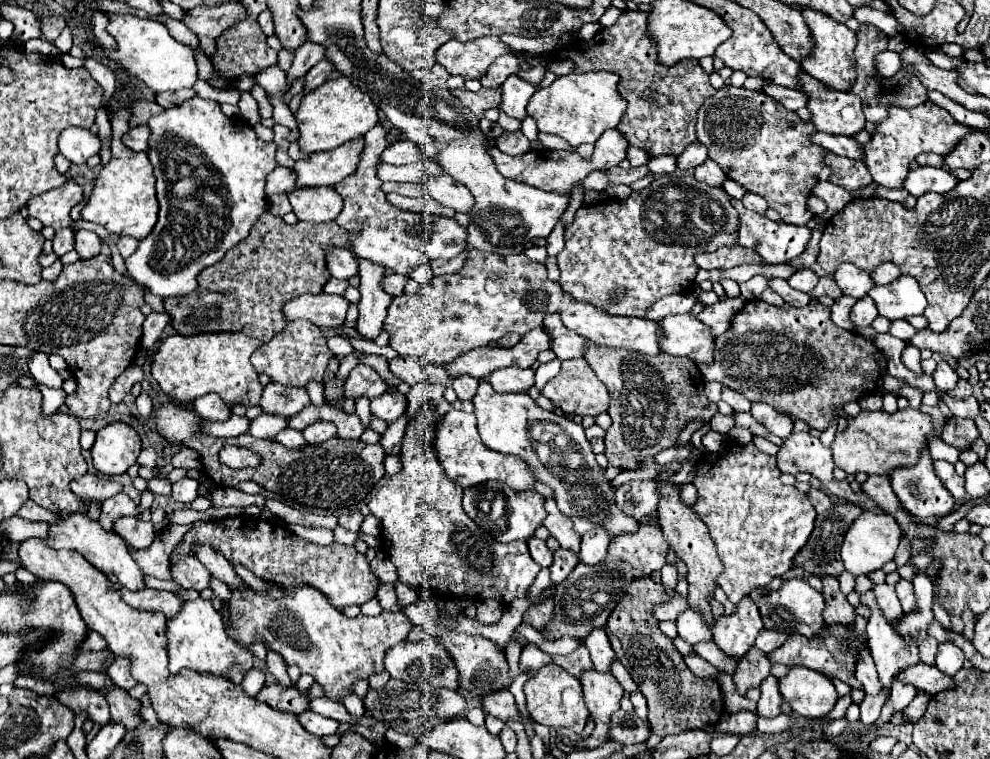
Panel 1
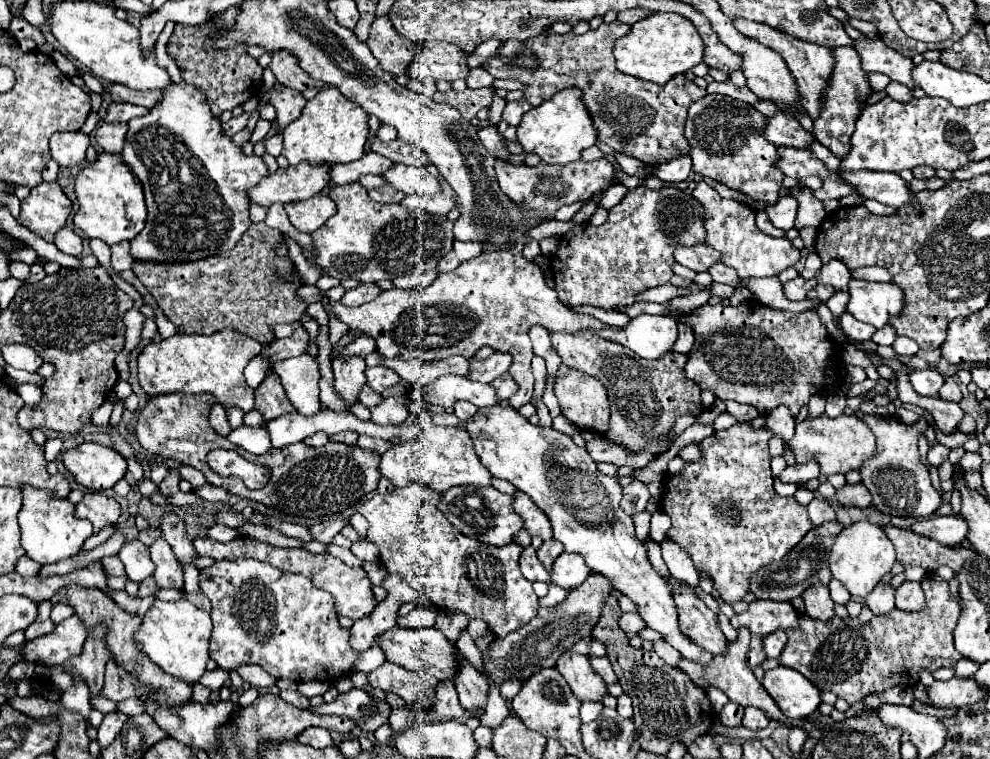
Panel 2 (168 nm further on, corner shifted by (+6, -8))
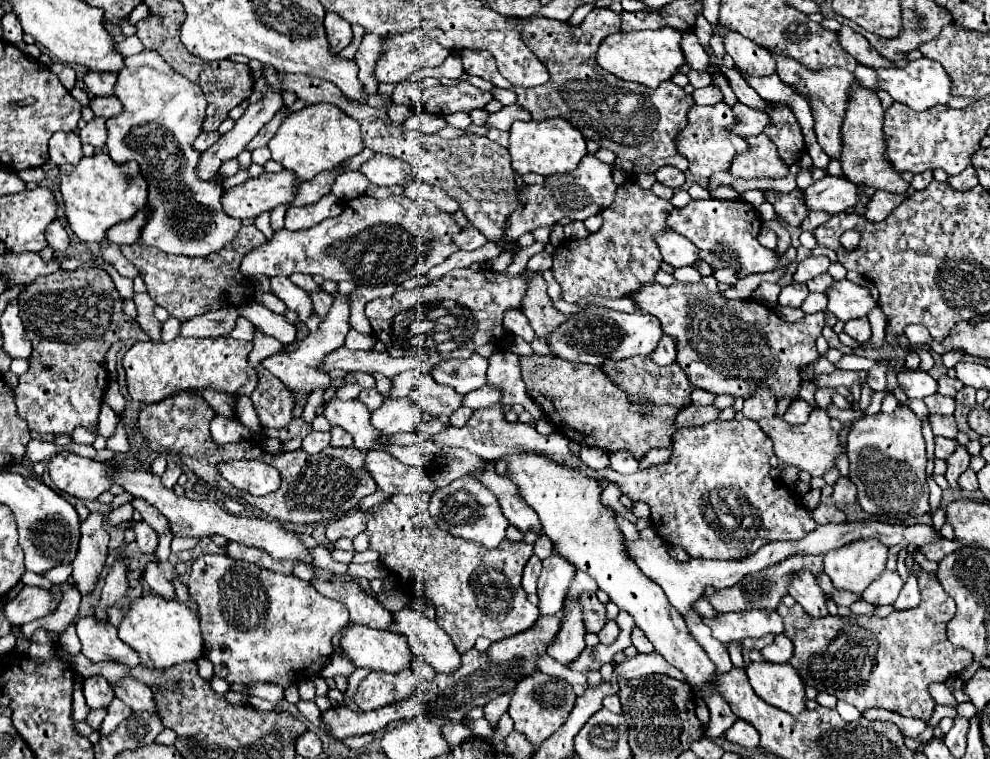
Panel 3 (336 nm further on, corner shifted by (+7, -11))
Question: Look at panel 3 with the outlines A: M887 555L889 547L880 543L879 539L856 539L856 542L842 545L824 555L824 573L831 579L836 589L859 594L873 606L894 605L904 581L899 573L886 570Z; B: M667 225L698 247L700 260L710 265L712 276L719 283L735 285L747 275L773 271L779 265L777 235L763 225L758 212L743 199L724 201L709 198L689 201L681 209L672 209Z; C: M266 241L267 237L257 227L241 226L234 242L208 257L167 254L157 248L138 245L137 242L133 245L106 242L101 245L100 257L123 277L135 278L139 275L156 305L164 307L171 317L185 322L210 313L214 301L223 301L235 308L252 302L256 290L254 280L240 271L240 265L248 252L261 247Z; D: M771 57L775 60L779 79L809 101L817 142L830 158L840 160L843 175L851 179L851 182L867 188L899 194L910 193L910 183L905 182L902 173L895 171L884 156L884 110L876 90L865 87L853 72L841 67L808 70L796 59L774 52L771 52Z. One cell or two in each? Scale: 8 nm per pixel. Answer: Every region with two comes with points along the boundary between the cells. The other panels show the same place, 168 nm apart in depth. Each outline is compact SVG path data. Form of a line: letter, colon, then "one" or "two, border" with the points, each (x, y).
A: two, border (885, 570), (872, 581), (861, 594)
B: two, border (763, 225), (759, 229), (757, 238), (763, 245), (775, 250)
C: two, border (120, 245), (120, 252), (137, 269), (139, 274)
D: two, border (855, 78), (847, 91), (848, 98), (840, 125), (840, 159)

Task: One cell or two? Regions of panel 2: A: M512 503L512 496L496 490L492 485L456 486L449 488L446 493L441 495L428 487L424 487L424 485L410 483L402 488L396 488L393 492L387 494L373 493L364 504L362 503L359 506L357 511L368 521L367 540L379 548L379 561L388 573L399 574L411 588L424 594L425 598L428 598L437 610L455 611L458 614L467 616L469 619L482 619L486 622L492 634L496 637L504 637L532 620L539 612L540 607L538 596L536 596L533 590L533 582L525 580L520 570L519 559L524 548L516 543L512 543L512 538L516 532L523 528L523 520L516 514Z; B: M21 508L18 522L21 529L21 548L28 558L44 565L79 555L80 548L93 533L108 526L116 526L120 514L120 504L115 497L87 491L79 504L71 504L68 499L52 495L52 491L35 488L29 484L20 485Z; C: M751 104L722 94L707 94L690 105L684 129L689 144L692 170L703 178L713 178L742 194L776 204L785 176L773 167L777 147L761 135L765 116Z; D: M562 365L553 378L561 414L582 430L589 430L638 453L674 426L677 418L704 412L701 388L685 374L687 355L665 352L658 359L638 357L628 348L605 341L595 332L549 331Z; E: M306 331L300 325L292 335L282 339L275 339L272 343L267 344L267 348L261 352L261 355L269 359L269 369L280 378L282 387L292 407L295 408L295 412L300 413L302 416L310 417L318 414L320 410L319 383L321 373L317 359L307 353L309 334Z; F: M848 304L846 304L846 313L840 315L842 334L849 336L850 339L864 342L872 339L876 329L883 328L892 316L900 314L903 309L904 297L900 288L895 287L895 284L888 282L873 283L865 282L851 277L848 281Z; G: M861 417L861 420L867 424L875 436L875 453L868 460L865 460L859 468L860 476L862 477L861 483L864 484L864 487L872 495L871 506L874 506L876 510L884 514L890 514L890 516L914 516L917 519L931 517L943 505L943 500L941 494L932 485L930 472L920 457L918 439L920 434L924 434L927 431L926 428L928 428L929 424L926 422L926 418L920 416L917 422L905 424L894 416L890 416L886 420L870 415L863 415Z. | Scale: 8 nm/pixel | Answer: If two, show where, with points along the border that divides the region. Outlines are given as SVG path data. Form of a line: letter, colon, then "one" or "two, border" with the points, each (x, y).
A: two, border (441, 495), (437, 507), (457, 530), (483, 543), (496, 546), (511, 543)
B: two, border (75, 506), (74, 513), (80, 518), (86, 519), (91, 524), (93, 532)
C: one
D: two, border (563, 364), (596, 377), (606, 390), (610, 411), (608, 421), (610, 429), (605, 437)
E: two, border (306, 353), (278, 359), (272, 365), (272, 369)
F: two, border (846, 313), (862, 321), (877, 328)
G: one

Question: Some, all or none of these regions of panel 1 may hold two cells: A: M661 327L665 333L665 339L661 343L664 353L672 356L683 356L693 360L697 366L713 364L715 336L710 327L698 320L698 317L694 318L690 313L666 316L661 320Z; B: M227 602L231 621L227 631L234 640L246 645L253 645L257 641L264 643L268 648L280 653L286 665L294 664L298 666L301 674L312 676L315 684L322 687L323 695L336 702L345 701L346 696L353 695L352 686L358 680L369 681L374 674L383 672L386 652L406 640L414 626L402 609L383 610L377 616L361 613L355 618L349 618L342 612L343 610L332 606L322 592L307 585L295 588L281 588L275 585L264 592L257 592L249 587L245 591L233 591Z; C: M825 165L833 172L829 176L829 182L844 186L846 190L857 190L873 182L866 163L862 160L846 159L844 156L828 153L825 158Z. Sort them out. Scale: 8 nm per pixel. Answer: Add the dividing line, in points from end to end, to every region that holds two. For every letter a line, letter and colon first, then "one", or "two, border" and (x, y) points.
A: one
B: one
C: one

